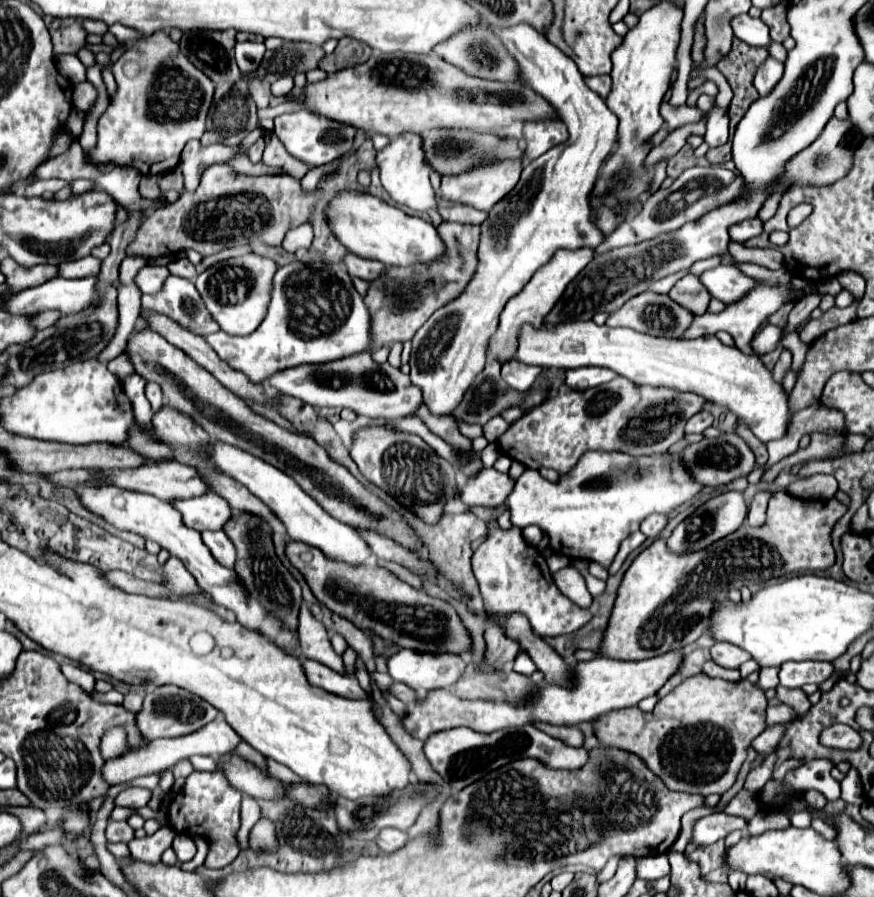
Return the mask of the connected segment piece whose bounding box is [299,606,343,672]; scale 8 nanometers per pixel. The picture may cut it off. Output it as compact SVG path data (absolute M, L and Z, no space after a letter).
M303 606L299 614L299 646L309 660L317 660L337 672L343 672L343 660L333 652L325 626L313 618L307 606Z

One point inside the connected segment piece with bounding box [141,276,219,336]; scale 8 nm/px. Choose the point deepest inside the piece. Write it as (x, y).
(179, 300)

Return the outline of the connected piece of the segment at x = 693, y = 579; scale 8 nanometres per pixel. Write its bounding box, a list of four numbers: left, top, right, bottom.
[597,490,847,660]

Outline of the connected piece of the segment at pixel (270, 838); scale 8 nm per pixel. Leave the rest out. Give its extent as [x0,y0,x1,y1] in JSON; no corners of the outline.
[249,816,277,850]

